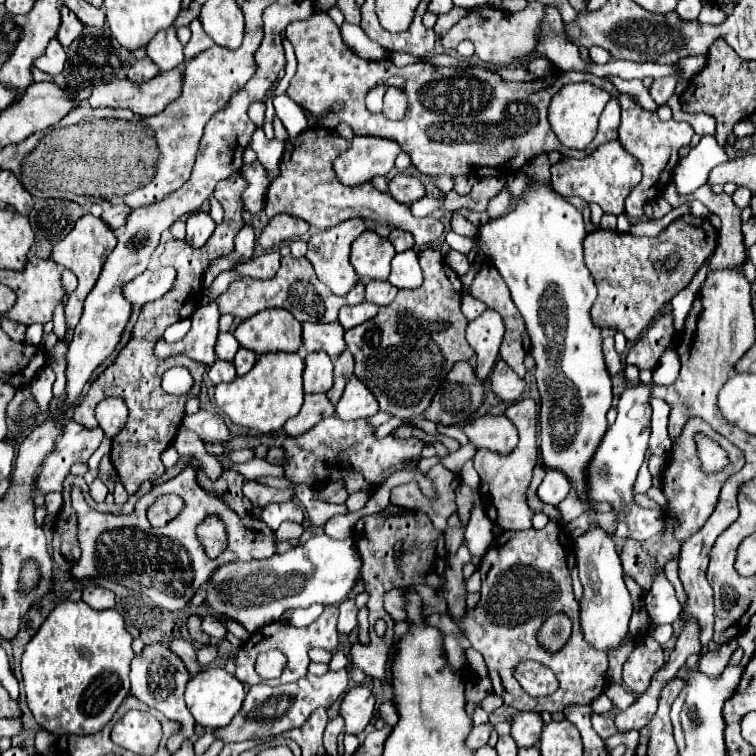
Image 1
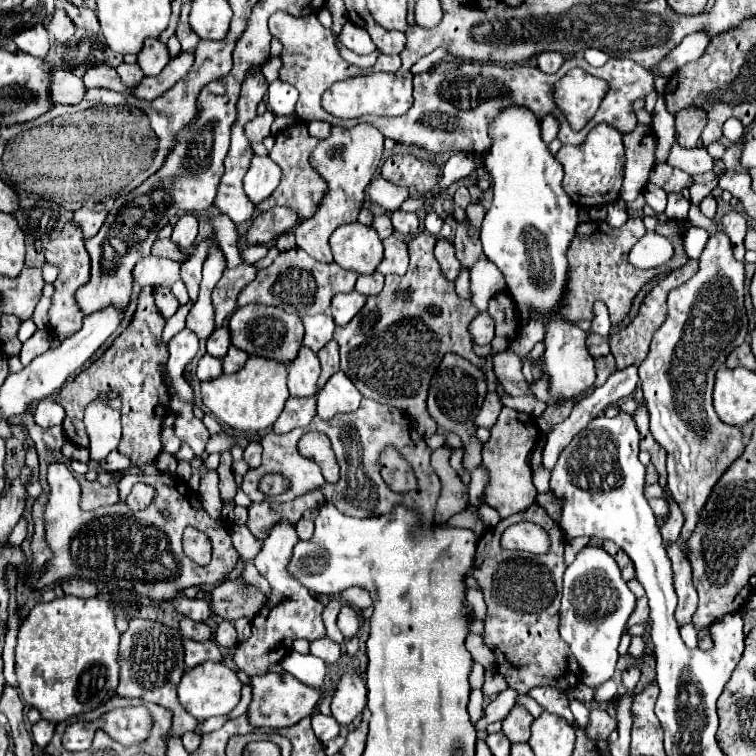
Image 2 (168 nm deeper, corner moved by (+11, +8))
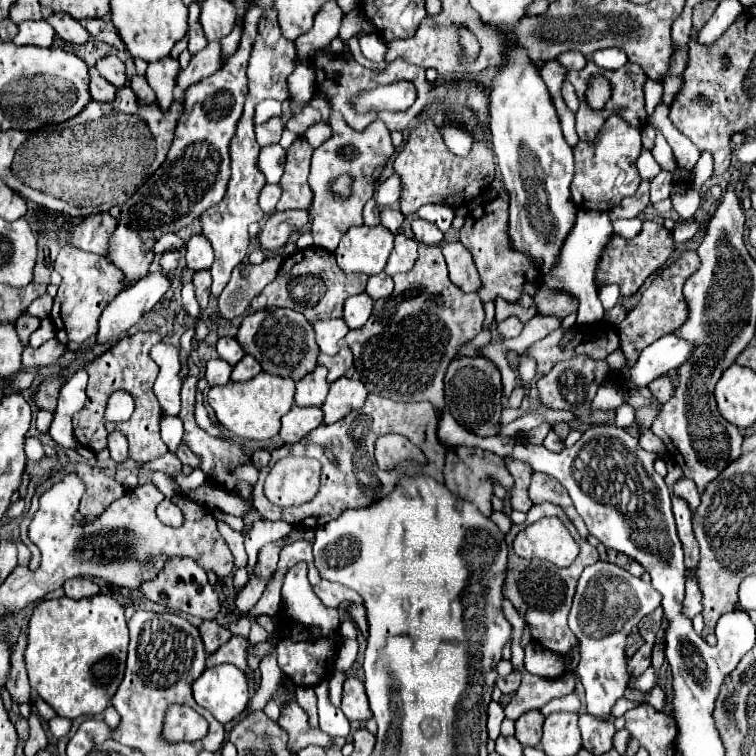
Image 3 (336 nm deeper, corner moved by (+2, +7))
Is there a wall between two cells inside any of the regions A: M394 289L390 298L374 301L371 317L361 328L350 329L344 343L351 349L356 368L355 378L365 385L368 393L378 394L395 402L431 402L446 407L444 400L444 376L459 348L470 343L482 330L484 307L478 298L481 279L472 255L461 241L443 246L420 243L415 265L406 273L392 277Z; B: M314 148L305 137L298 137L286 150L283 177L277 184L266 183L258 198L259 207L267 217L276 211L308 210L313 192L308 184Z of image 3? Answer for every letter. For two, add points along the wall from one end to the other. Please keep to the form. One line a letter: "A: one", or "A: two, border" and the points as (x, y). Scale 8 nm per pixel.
A: two, border (441, 246), (440, 250), (447, 266), (448, 277), (464, 291), (477, 293)
B: two, border (279, 183), (281, 193), (275, 205), (276, 210)

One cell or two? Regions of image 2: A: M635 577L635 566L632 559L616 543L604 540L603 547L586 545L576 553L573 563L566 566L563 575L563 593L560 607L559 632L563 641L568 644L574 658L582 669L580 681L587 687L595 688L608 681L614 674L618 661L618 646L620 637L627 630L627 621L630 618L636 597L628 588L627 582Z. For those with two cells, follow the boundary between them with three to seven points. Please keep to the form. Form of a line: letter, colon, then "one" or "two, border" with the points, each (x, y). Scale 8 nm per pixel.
A: two, border (602, 548), (615, 560), (620, 575), (626, 582)

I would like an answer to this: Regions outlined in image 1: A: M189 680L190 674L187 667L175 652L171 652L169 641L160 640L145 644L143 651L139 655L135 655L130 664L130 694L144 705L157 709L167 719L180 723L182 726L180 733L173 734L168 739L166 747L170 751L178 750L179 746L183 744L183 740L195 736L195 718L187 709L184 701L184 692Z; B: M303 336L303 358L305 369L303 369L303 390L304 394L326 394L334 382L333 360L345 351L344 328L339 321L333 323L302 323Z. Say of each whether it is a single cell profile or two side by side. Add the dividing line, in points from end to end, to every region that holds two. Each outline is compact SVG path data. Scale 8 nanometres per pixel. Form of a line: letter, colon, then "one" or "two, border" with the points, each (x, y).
A: one
B: two, border (305, 352), (323, 350), (332, 360)

